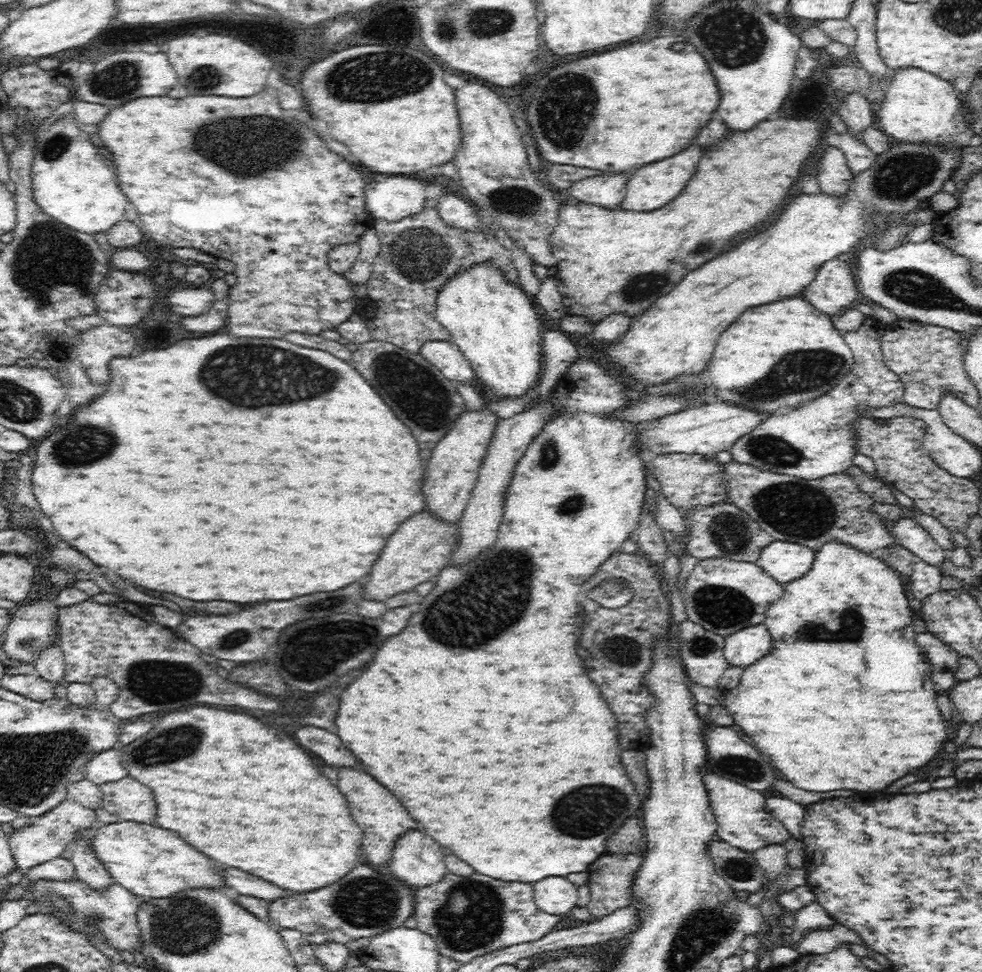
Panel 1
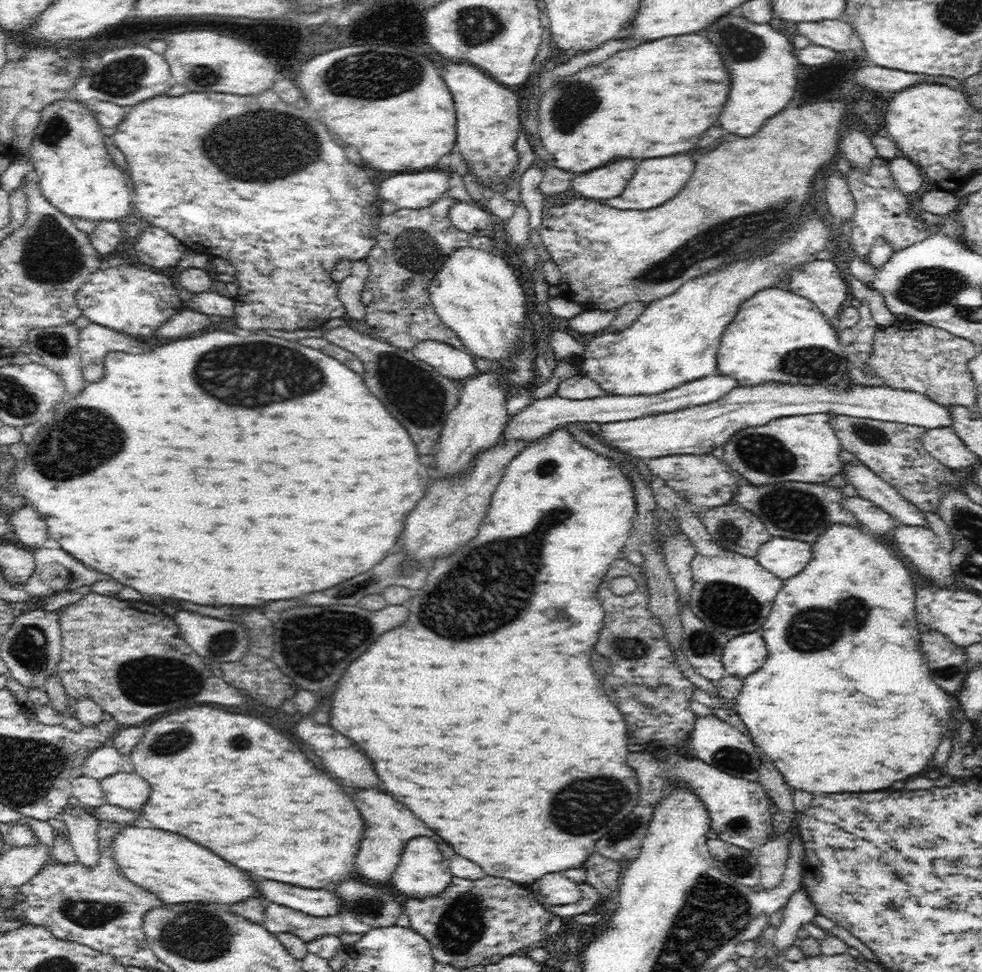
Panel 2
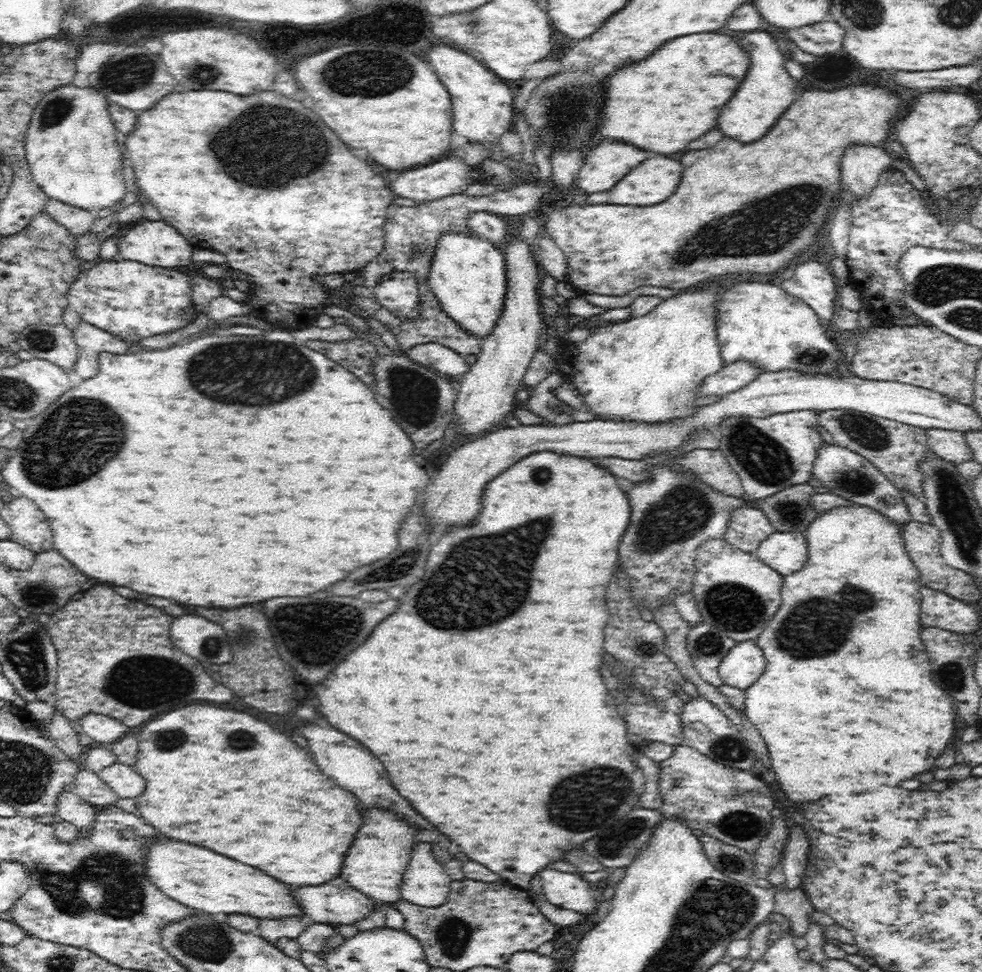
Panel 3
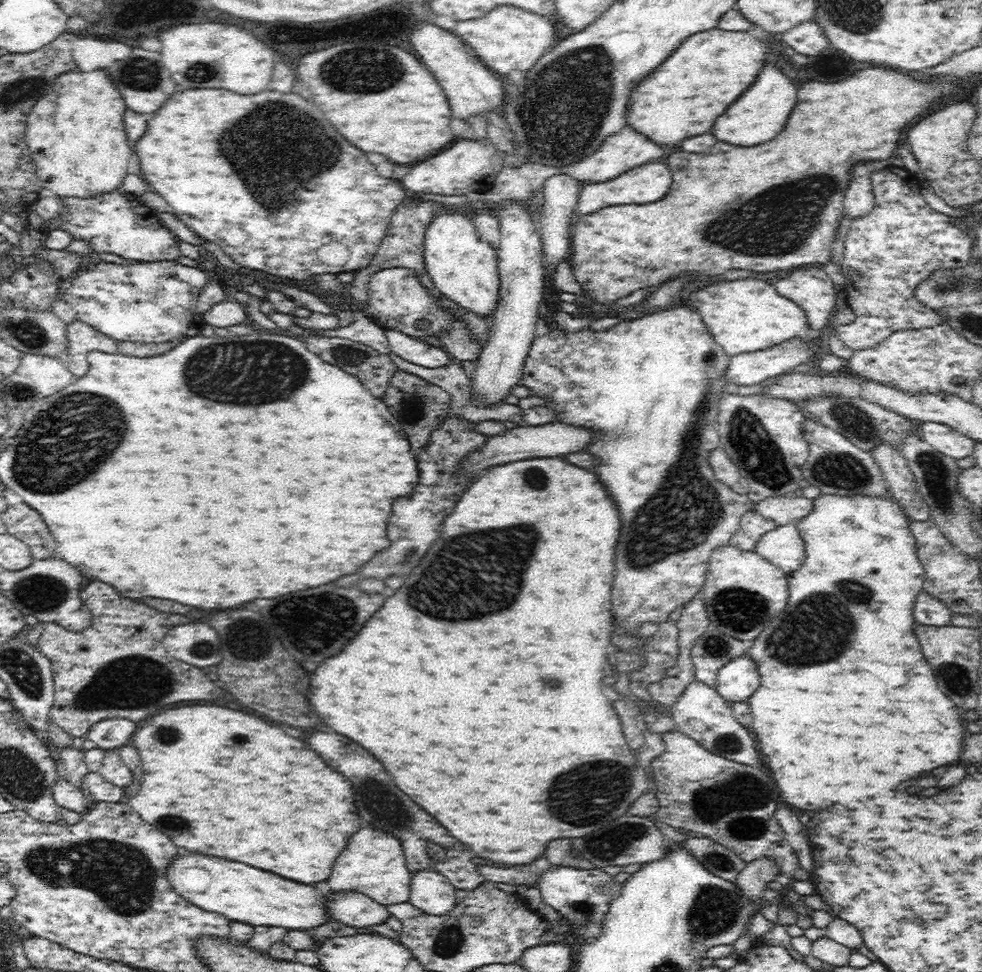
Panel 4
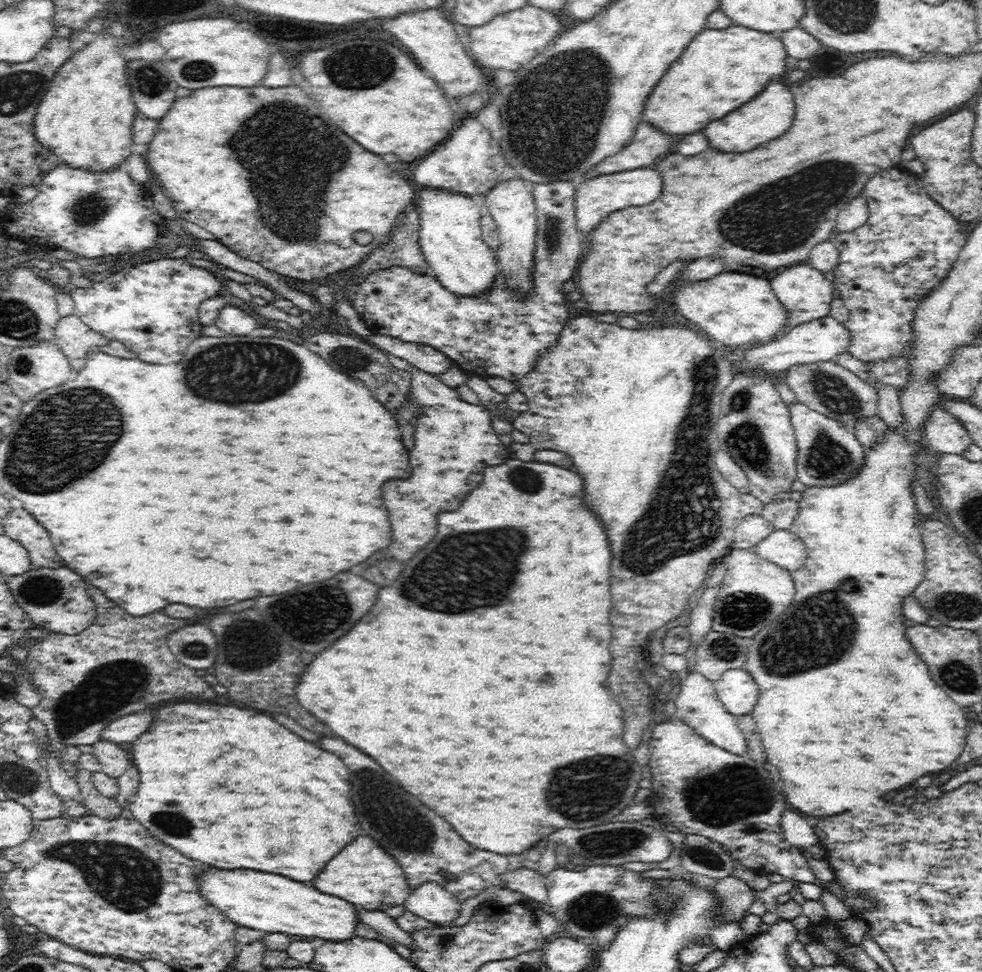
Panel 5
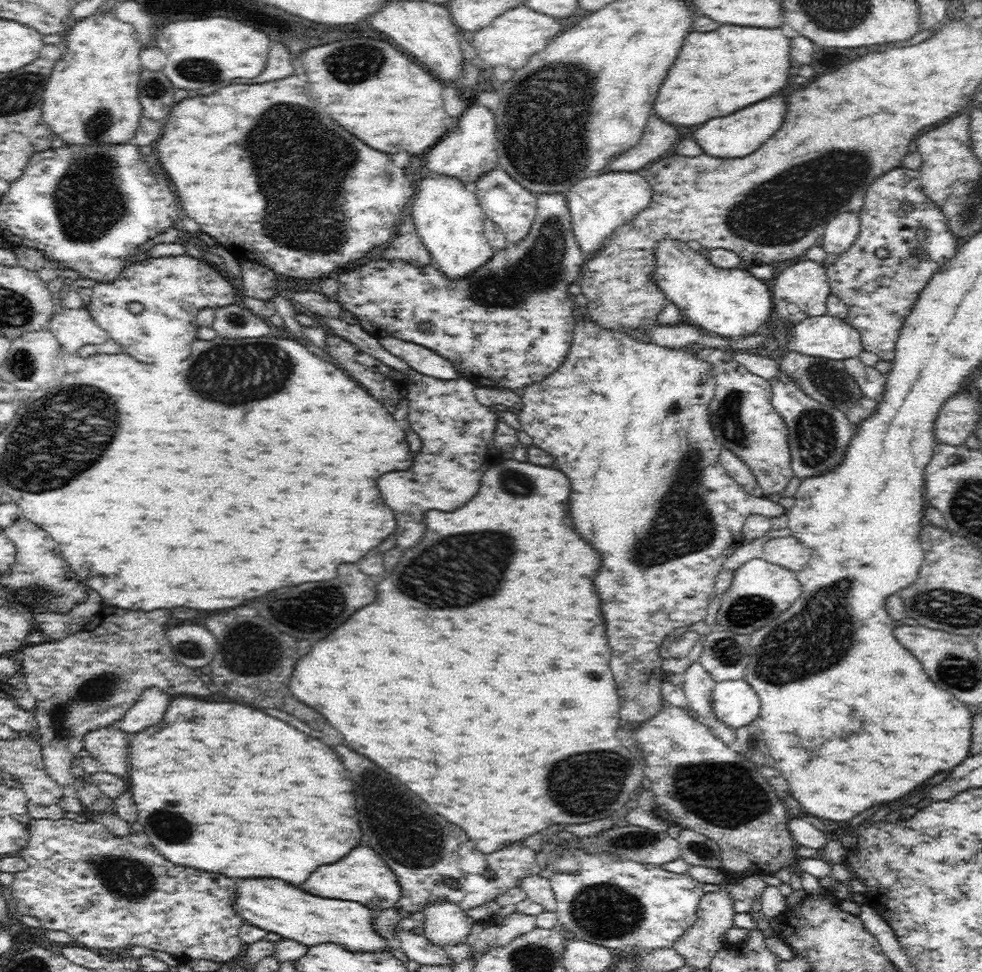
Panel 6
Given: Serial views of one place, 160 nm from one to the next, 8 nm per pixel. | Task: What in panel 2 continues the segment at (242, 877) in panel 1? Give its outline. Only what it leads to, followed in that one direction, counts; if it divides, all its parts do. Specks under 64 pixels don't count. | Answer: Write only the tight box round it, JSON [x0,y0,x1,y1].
[256,880,340,916]

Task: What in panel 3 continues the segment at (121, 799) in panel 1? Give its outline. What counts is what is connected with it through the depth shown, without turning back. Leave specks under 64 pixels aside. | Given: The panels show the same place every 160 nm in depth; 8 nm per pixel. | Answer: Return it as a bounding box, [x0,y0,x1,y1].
[98,762,146,799]

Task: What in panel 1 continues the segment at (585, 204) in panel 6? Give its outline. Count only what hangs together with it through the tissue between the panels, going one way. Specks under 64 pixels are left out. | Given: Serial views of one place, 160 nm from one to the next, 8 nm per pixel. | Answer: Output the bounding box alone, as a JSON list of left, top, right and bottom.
[622,144,704,210]

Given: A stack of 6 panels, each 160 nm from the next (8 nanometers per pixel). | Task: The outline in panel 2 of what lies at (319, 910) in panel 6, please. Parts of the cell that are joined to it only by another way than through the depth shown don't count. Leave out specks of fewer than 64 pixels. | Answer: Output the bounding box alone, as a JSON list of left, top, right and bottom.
[111,825,258,907]

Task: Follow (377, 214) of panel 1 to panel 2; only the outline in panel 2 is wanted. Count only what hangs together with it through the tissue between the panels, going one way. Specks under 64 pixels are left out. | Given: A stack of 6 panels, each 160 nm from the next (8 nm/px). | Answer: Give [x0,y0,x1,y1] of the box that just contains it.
[379,170,451,208]

